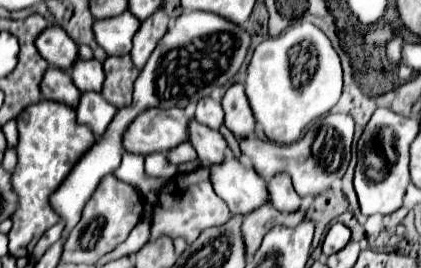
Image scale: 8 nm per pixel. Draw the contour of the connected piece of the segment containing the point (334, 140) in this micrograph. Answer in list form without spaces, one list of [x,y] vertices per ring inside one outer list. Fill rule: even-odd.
[[[327,114],[317,118],[305,132],[305,136],[293,144],[275,144],[261,140],[257,136],[237,138],[241,154],[245,154],[255,172],[267,182],[277,172],[287,172],[293,178],[293,188],[299,196],[317,196],[327,190],[335,178],[343,178],[351,162],[351,142],[353,142],[353,118],[349,114]]]

